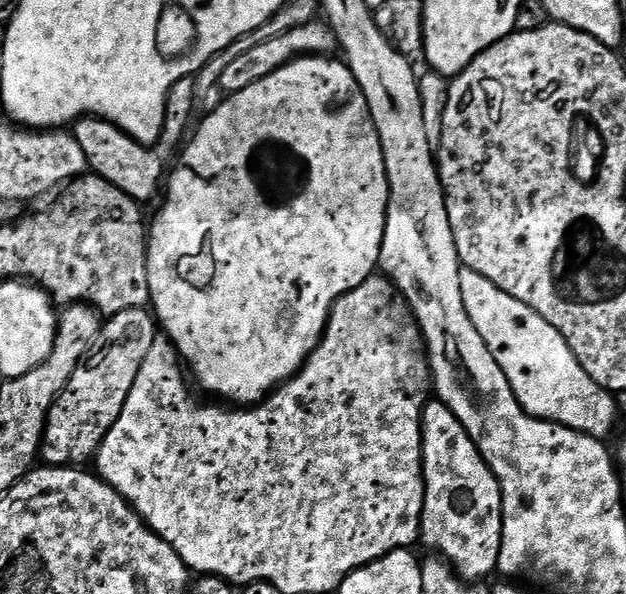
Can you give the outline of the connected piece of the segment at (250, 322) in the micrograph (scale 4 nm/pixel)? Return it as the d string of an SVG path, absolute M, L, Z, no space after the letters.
M309 55L293 59L276 72L261 78L261 82L253 82L253 86L245 90L230 93L223 104L217 106L217 110L206 113L202 117L204 120L200 122L199 129L198 124L194 129L195 137L193 132L182 149L183 165L176 172L174 169L170 173L169 183L165 188L167 201L160 206L155 221L150 221L149 224L147 269L151 291L150 307L153 309L158 327L162 335L175 343L179 358L183 361L186 371L193 377L194 383L200 389L203 387L205 391L212 392L215 395L212 397L235 406L254 406L266 400L280 384L292 380L321 342L336 302L345 294L349 294L349 290L357 290L361 282L376 275L379 268L389 202L385 158L381 154L381 144L369 114L369 106L365 102L365 94L361 94L346 63L339 58L333 59L335 58L328 58L326 55Z

